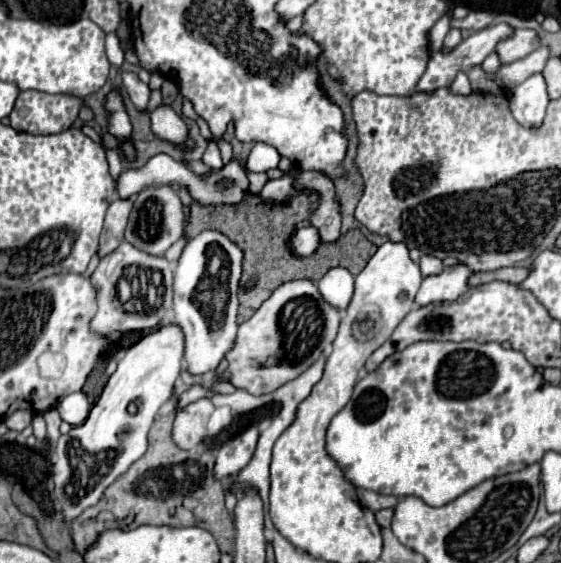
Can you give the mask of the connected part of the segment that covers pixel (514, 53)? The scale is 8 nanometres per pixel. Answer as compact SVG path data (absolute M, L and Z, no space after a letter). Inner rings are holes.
M516 29L510 39L498 43L496 53L500 55L502 63L512 63L512 61L524 59L538 47L540 47L540 39L534 29Z

